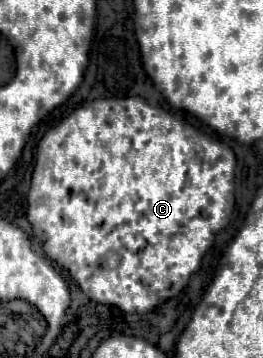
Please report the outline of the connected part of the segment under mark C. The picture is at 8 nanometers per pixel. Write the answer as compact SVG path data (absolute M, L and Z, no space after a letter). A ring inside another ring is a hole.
M139 96L99 98L93 102L87 102L81 108L77 108L75 112L71 112L55 128L47 130L45 136L39 140L35 170L31 176L31 188L29 188L29 196L27 196L27 202L29 202L27 218L35 230L35 238L41 240L45 254L71 274L71 278L79 284L83 294L87 294L91 300L97 300L101 304L117 306L123 312L145 314L145 312L151 312L157 304L165 302L167 298L173 298L175 294L179 294L185 288L191 274L199 270L201 258L203 258L205 250L213 244L215 234L227 226L229 216L233 212L233 204L235 204L235 196L233 196L235 176L233 176L233 172L235 172L235 154L227 144L211 140L209 136L205 136L197 128L193 130L191 126L185 126L171 112L167 112L159 106L149 106ZM111 252L115 252L119 256L119 264L115 268L111 268L105 262L105 256Z

